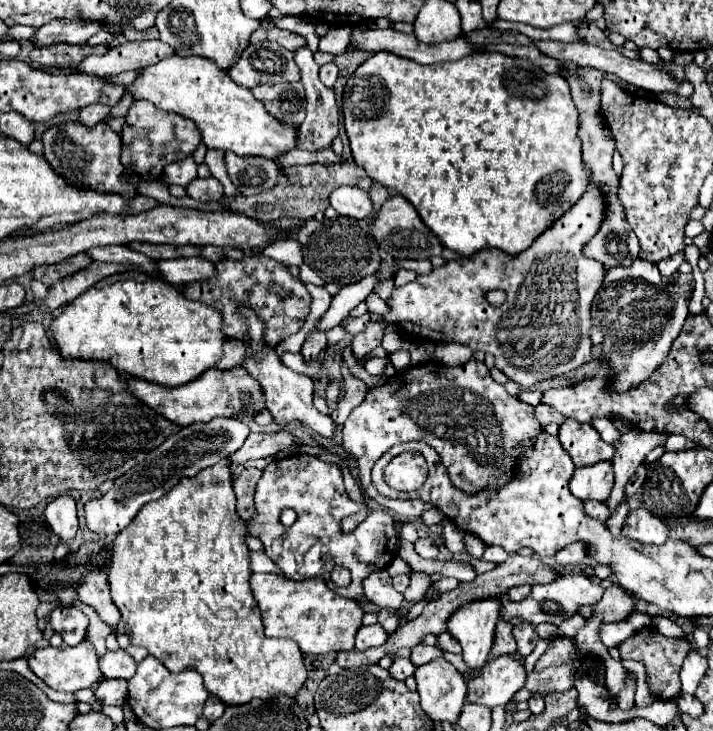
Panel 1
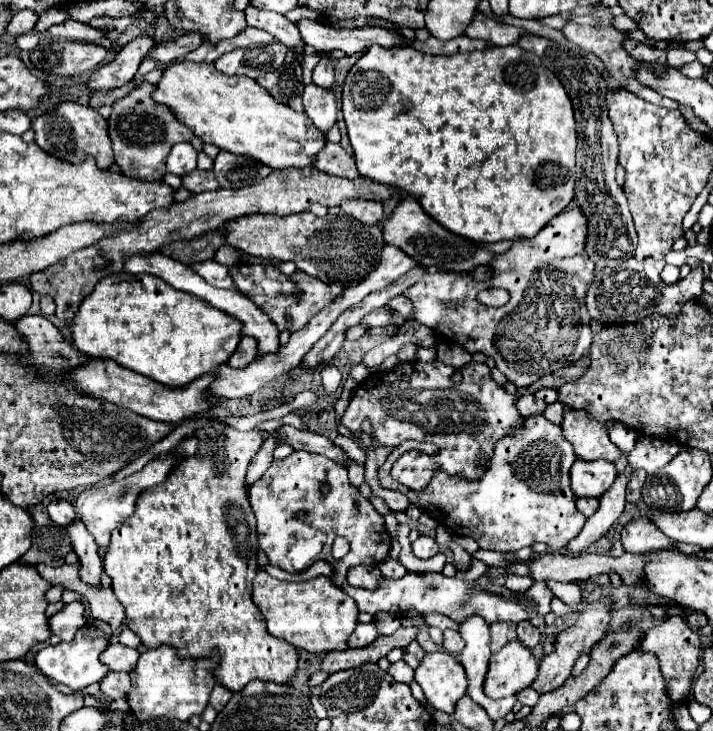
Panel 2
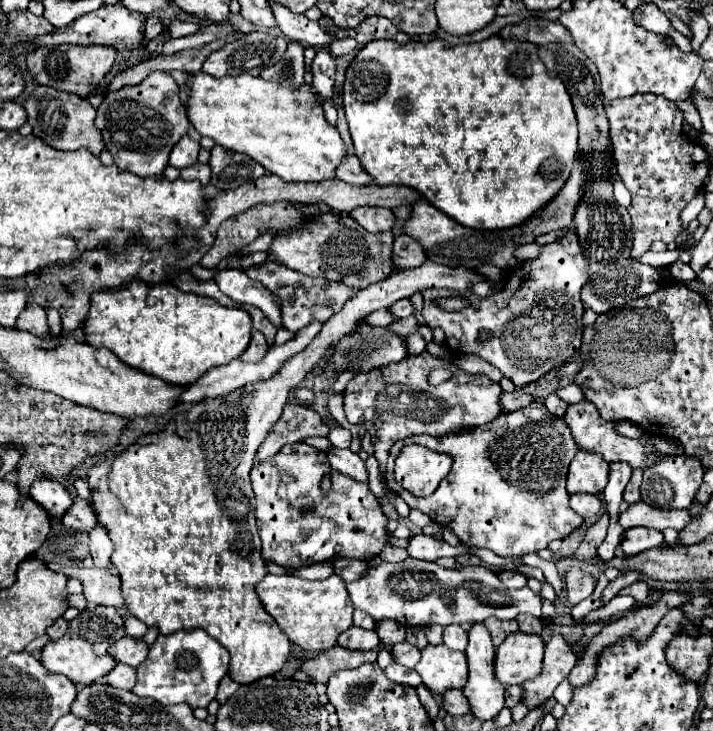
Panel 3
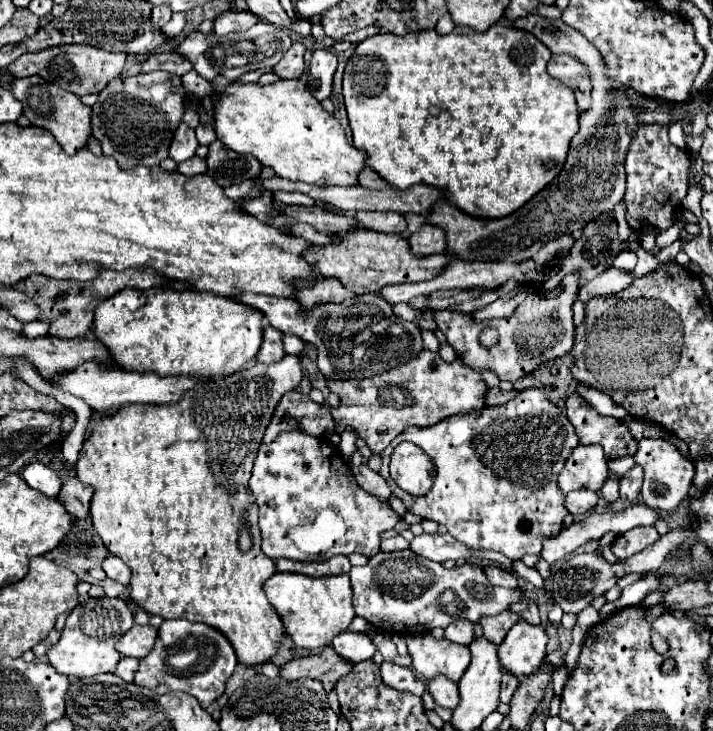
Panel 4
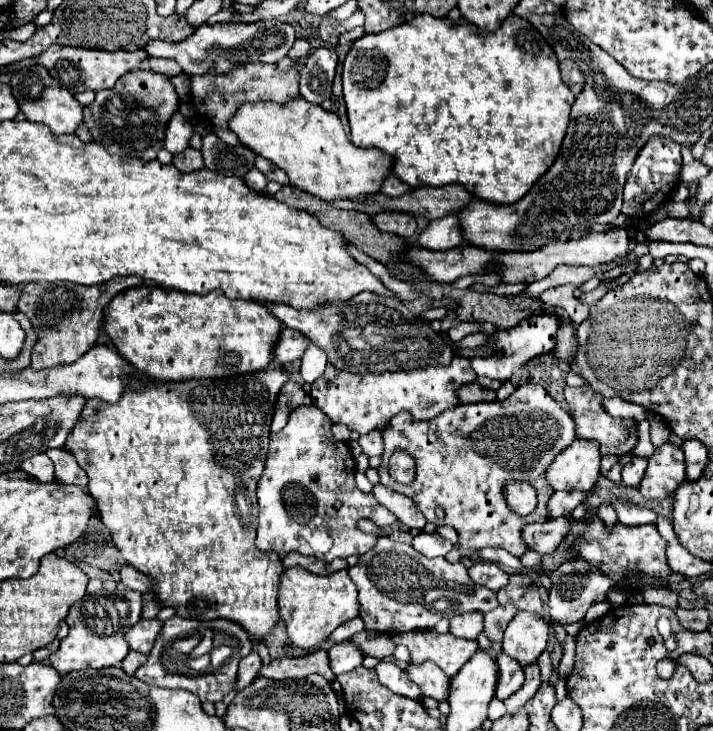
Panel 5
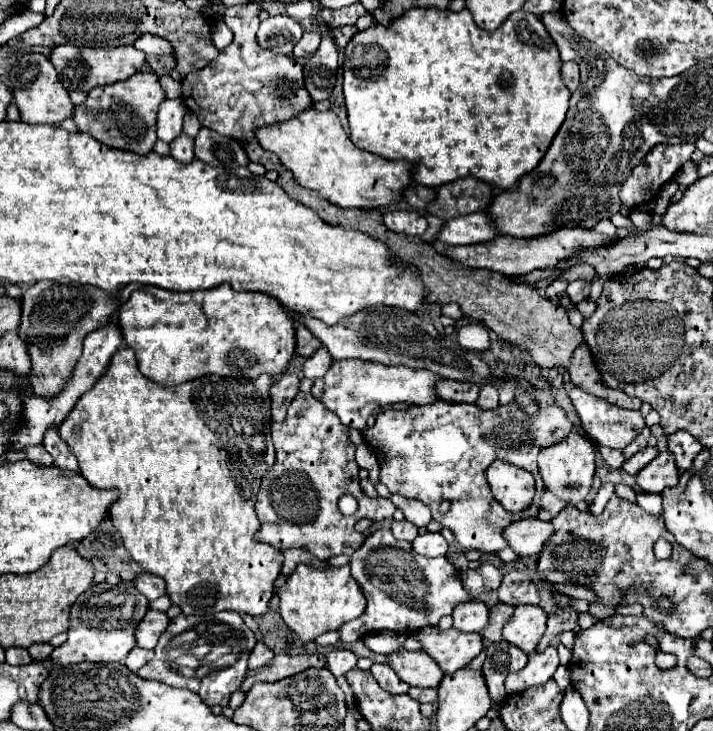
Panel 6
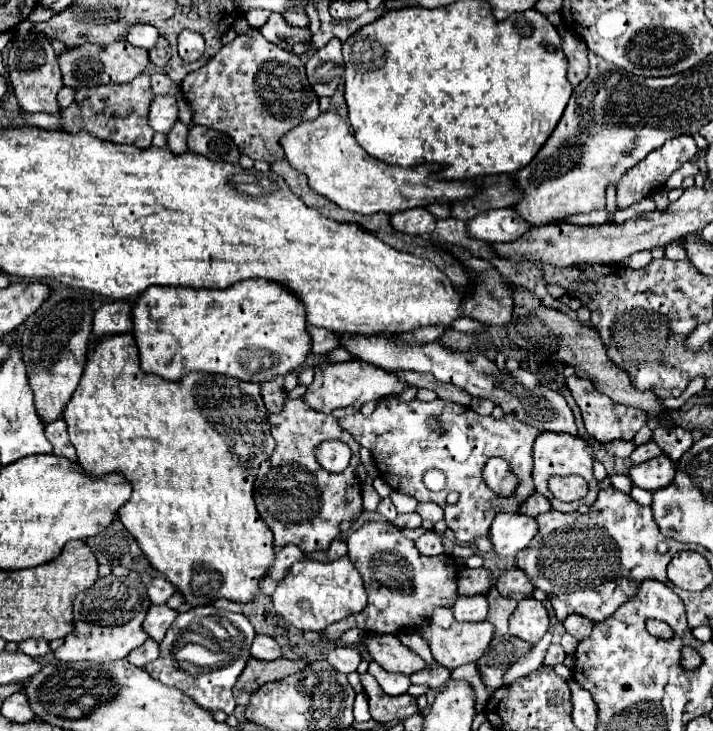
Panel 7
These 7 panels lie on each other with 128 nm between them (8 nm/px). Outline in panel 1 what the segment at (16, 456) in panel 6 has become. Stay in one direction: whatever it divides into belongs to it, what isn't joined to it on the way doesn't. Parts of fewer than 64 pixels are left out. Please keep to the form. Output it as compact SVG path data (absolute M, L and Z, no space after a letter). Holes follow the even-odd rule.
M68 494L56 496L46 506L46 520L52 526L54 534L60 536L62 542L68 542L78 532L78 518L76 518L76 500Z

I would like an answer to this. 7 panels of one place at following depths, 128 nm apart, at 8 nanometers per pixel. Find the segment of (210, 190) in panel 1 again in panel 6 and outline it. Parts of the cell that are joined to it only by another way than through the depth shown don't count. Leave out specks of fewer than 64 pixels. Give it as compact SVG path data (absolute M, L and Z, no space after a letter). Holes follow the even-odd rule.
M182 134L176 144L170 144L170 156L182 164L190 164L194 160L194 140Z

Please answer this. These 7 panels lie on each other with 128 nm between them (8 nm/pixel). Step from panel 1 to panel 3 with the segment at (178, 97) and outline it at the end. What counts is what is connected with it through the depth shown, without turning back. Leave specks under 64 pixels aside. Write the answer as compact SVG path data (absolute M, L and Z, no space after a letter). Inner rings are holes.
M194 72L186 80L186 88L190 90L186 100L186 114L192 126L200 132L200 136L212 138L216 144L232 150L242 152L262 164L266 172L276 174L288 182L320 182L334 178L336 166L346 154L346 146L334 126L330 126L322 114L322 106L316 104L316 96L312 86L304 84L298 90L294 88L280 88L276 82L266 82L260 76L254 78L250 74L240 76L224 76L214 78L206 72Z

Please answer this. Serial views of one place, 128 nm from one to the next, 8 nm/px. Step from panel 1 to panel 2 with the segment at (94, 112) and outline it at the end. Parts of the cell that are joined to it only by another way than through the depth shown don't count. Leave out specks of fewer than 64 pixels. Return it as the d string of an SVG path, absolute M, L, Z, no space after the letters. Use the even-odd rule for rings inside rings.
M128 82L124 88L118 88L116 92L94 92L92 96L90 96L90 102L88 102L88 106L90 108L94 108L94 110L98 110L100 106L104 106L104 104L108 104L108 106L112 106L114 102L118 102L120 98L124 98L124 96L128 96L130 92L132 92L132 82Z

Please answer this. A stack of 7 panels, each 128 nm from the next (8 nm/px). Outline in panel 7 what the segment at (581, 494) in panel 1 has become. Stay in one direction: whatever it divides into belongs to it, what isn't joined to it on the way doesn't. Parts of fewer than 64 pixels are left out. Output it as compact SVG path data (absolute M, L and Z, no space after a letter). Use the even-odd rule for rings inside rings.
M544 432L536 438L536 444L534 444L534 472L532 472L532 478L534 478L534 484L536 484L536 492L548 496L548 500L552 502L552 508L554 510L562 510L562 512L572 512L572 510L578 510L580 504L566 504L566 502L560 502L556 500L550 490L548 490L548 480L552 476L570 476L570 474L578 474L582 476L586 482L588 482L588 494L584 498L586 506L592 506L600 488L598 488L598 480L594 478L592 474L592 464L594 464L594 456L592 456L592 448L580 438L580 436L572 436L572 434L556 434L556 432Z

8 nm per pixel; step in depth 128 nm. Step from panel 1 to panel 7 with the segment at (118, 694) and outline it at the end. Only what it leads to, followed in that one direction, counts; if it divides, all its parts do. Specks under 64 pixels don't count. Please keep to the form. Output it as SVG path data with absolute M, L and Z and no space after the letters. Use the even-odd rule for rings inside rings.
M148 638L142 646L138 646L136 650L132 650L128 656L126 656L126 660L130 662L130 664L134 664L134 666L144 666L144 664L148 664L148 662L152 662L152 660L156 660L158 658L158 642L154 642L152 638Z

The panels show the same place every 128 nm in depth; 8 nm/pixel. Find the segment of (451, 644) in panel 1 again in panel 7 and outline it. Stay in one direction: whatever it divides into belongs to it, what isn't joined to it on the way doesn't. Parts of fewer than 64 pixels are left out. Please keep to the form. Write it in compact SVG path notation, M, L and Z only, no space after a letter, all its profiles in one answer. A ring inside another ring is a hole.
M458 596L452 612L458 622L482 622L488 612L486 596Z

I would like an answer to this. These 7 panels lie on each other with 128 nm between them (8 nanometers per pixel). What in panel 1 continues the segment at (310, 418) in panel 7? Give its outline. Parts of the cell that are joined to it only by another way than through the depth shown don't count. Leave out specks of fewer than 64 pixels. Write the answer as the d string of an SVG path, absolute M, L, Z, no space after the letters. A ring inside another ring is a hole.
M288 456L284 460L274 460L264 468L262 478L258 480L256 494L256 512L252 520L248 522L248 534L260 538L264 544L264 552L268 558L280 566L286 578L292 580L304 580L320 576L326 580L328 588L332 588L336 594L344 598L358 600L364 594L362 580L370 576L376 570L384 570L398 554L398 536L394 530L394 518L392 514L384 510L372 510L368 518L358 524L358 528L352 534L340 532L342 518L360 512L360 504L352 502L344 490L342 470L336 464L322 462L316 456ZM284 508L296 510L296 522L292 526L284 526L280 522L280 512ZM318 546L320 554L316 556L316 562L306 562L306 554ZM322 548L328 548L330 554L322 554ZM336 564L342 564L352 574L352 586L338 588L330 580L330 572Z

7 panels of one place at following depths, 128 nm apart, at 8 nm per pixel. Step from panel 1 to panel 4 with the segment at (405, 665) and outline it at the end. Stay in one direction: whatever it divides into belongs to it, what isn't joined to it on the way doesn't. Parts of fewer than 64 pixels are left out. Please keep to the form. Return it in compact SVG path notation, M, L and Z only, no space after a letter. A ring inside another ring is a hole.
M382 662L380 670L382 670L384 682L396 690L408 690L416 696L422 696L426 692L426 684L410 668L402 668L402 666L396 666L390 662Z

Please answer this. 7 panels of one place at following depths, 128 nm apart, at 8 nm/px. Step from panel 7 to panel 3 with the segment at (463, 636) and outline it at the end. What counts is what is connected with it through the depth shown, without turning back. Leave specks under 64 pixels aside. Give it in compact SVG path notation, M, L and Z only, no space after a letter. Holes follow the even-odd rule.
M428 644L422 650L422 658L416 666L416 672L422 676L422 684L430 692L444 696L444 692L452 688L462 690L466 686L468 678L466 656L464 652L454 652L444 644L438 646Z

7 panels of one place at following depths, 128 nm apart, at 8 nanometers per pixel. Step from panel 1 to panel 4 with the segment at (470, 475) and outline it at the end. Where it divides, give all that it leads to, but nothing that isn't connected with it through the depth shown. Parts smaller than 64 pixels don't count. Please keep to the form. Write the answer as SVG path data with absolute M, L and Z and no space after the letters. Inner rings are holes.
M422 350L410 362L372 378L328 382L328 388L342 400L342 406L332 410L334 420L344 426L354 426L374 454L380 454L408 426L426 428L454 414L482 410L488 390L476 370L464 366L460 360L448 364L430 350Z

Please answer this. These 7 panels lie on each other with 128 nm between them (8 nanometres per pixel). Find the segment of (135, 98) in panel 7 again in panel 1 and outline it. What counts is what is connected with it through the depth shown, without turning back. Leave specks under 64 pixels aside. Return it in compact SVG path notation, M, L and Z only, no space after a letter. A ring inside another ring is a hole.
M138 100L126 114L126 124L122 130L122 164L126 170L144 180L158 180L166 164L192 156L200 142L202 134L192 120L174 112L158 110L154 104Z

